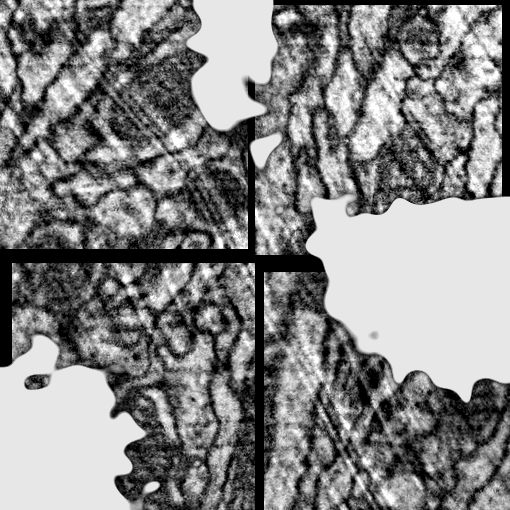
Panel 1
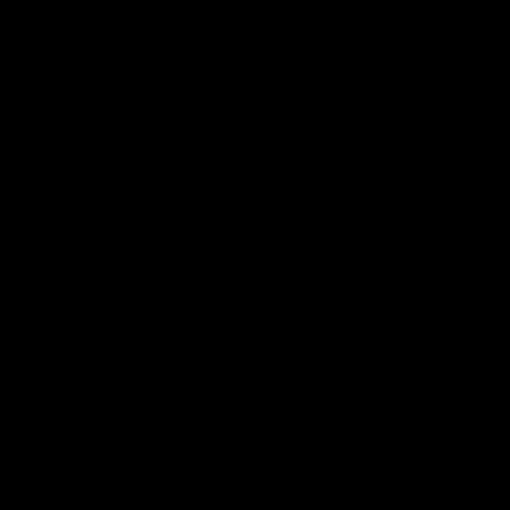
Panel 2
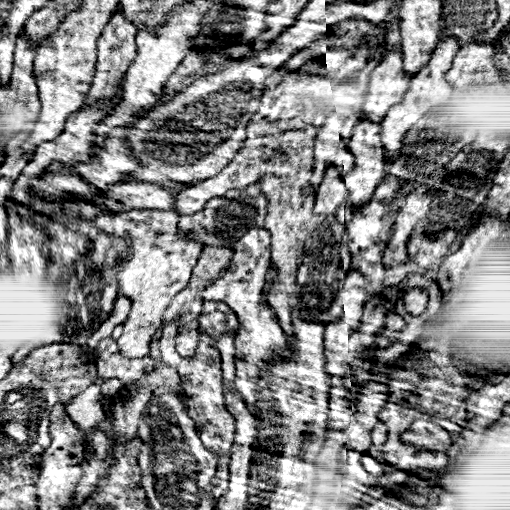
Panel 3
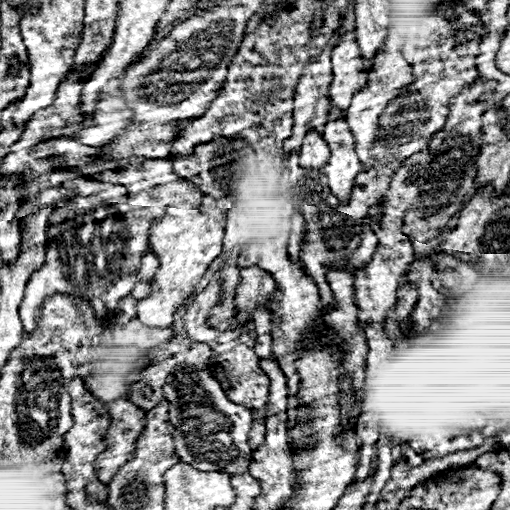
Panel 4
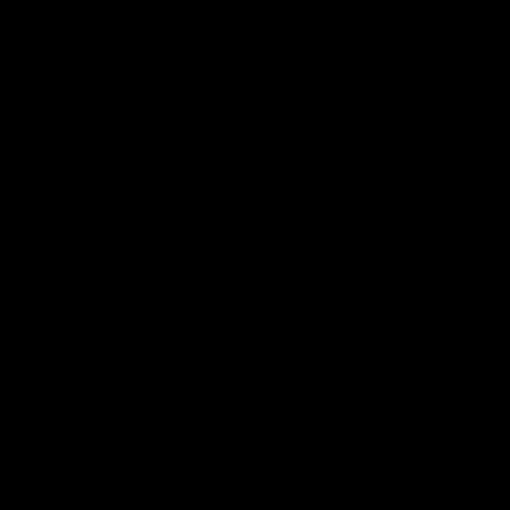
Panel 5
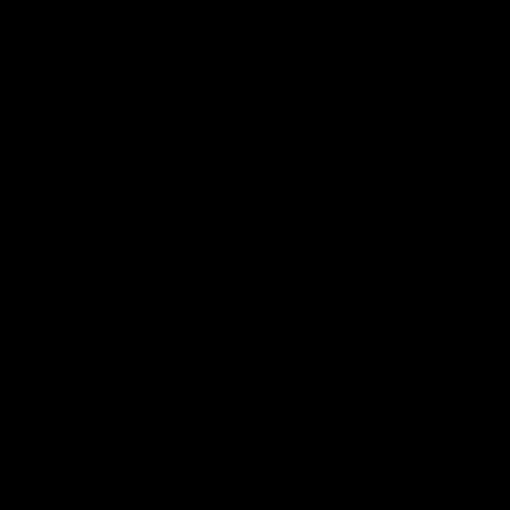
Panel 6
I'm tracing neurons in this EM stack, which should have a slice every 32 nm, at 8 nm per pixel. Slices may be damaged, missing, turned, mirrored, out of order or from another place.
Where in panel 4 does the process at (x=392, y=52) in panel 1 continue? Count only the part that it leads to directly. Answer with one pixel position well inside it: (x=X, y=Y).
(x=390, y=74)

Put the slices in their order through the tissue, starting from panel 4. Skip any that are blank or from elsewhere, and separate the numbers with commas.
4, 3, 1

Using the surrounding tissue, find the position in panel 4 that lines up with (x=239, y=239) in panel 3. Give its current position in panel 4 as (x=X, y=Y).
(x=235, y=190)

